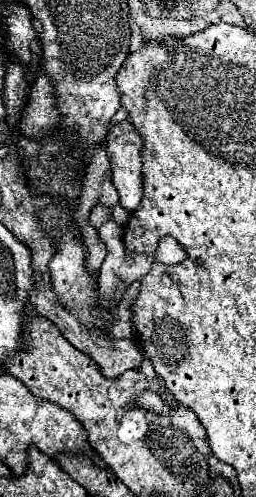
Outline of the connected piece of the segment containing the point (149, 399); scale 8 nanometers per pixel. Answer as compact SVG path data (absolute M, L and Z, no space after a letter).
M149 391L143 393L143 395L139 397L139 405L145 407L145 409L153 409L155 413L167 413L167 411L169 411L169 407L167 407L167 405L161 401L161 397L159 397L157 393L153 393L153 391L151 391L151 393L149 393Z

